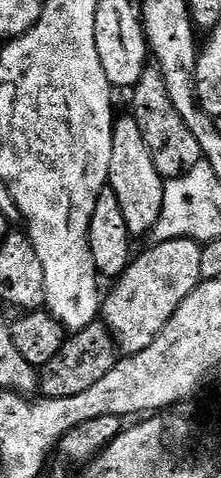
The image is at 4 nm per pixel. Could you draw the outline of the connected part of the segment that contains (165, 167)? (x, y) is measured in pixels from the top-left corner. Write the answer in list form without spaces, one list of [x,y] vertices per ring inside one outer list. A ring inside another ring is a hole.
[[[146,65],[143,76],[139,76],[131,94],[131,116],[139,124],[139,132],[143,132],[143,144],[147,144],[147,152],[151,152],[151,161],[161,177],[168,180],[191,172],[191,168],[203,160],[199,140],[187,132],[187,124],[183,124],[179,112],[175,112],[175,104],[171,104],[171,96],[167,96],[167,84],[163,84],[163,76],[156,65]]]

